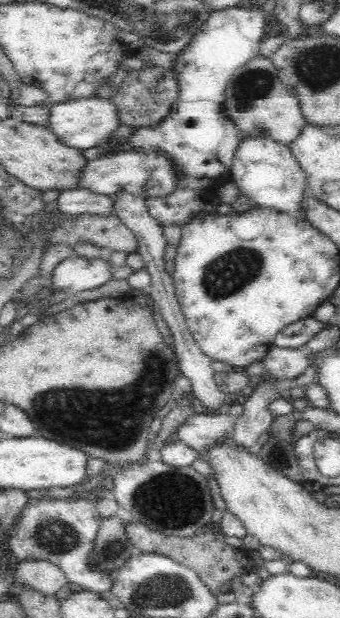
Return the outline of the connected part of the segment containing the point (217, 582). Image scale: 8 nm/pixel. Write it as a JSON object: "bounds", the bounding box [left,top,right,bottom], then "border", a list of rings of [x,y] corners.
{"bounds":[125,521,249,597],"border":[[[129,521],[125,524],[129,545],[136,546],[142,553],[161,554],[171,557],[175,562],[186,565],[187,568],[194,570],[203,584],[217,597],[225,592],[231,591],[231,580],[235,576],[242,576],[249,572],[249,557],[247,550],[232,547],[225,542],[223,532],[215,522],[209,522],[200,529],[192,532],[190,537],[171,537],[161,532],[153,530],[139,521]]]}

